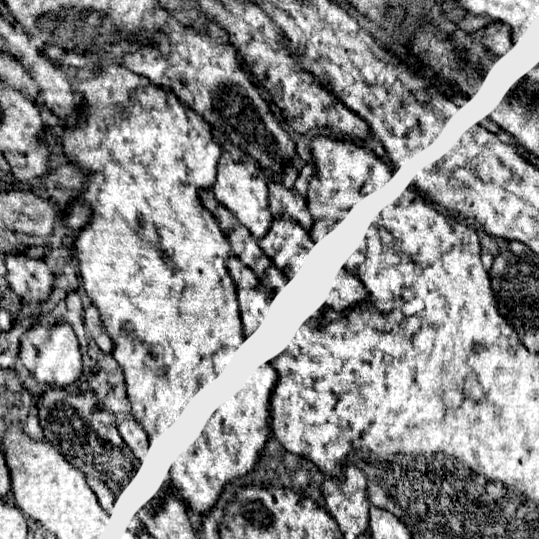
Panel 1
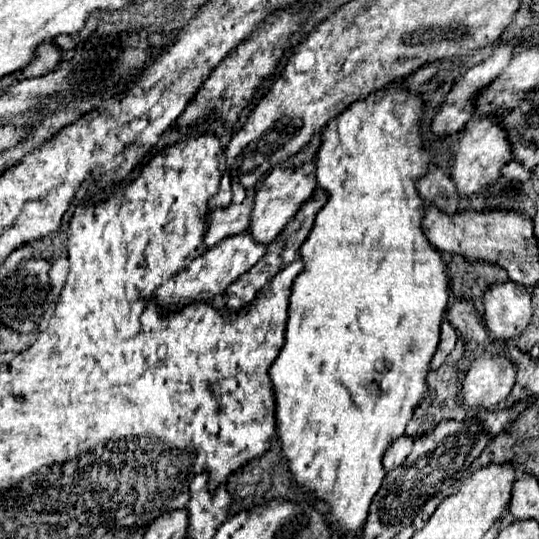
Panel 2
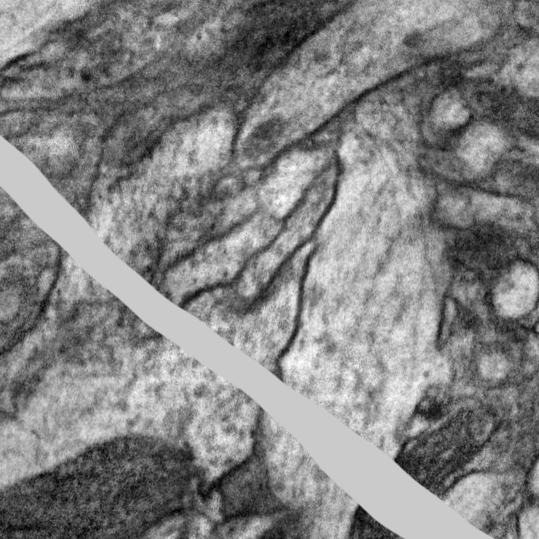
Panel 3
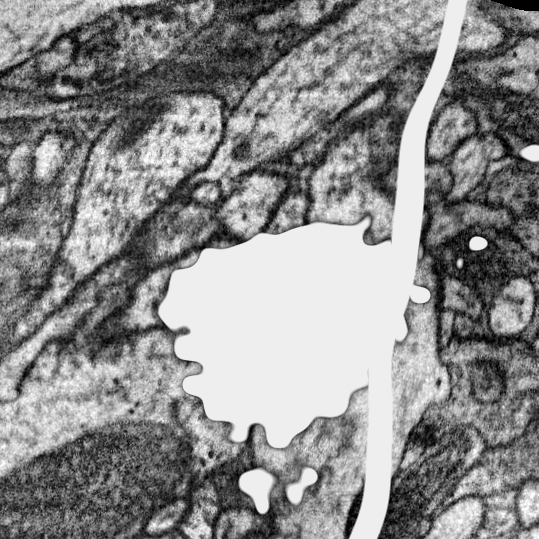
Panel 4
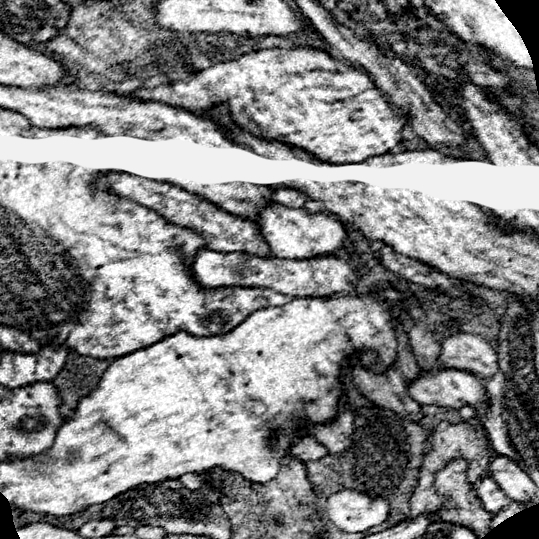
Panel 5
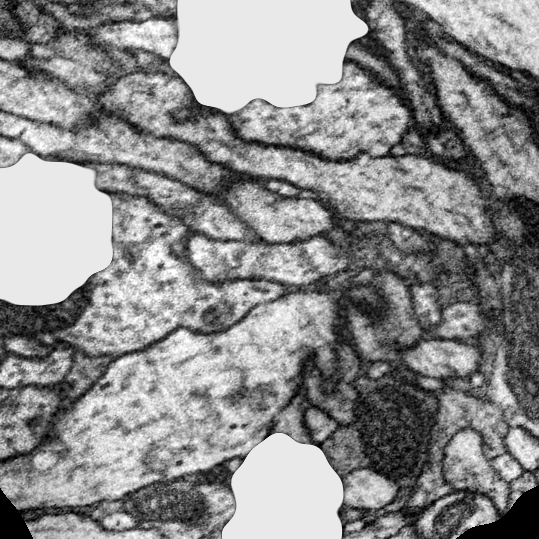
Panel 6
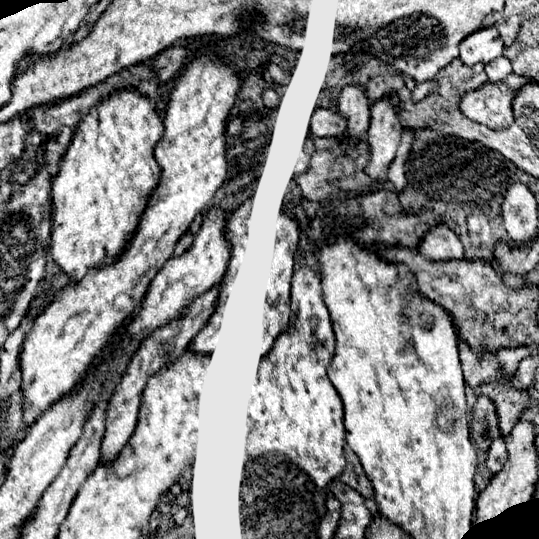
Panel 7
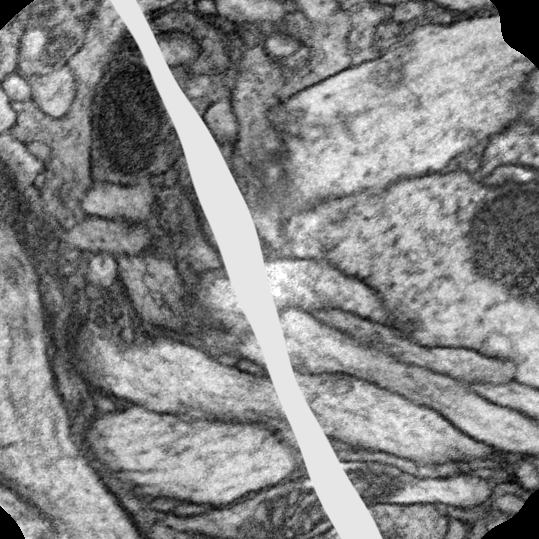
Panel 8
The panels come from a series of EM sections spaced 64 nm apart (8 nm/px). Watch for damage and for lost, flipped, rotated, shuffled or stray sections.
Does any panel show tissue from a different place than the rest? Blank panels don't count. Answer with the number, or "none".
none

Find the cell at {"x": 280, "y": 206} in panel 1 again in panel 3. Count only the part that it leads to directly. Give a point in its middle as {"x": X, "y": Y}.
{"x": 232, "y": 209}

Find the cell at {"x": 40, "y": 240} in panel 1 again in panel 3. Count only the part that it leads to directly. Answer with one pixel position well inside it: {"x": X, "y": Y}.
{"x": 460, "y": 206}

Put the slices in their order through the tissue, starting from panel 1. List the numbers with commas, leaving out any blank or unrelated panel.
1, 2, 3, 4, 5, 6, 7, 8

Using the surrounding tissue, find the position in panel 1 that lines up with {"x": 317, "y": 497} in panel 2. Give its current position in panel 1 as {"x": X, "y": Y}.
{"x": 239, "y": 492}

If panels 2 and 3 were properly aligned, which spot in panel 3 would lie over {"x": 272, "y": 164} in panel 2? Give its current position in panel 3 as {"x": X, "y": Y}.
{"x": 290, "y": 141}

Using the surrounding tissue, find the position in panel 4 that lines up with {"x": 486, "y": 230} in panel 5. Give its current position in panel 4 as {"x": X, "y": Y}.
{"x": 324, "y": 47}

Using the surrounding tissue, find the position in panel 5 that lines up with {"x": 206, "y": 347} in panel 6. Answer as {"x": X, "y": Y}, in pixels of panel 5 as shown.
{"x": 201, "y": 352}

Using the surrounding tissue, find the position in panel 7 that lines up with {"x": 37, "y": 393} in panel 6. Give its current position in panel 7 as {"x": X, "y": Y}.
{"x": 369, "y": 523}

